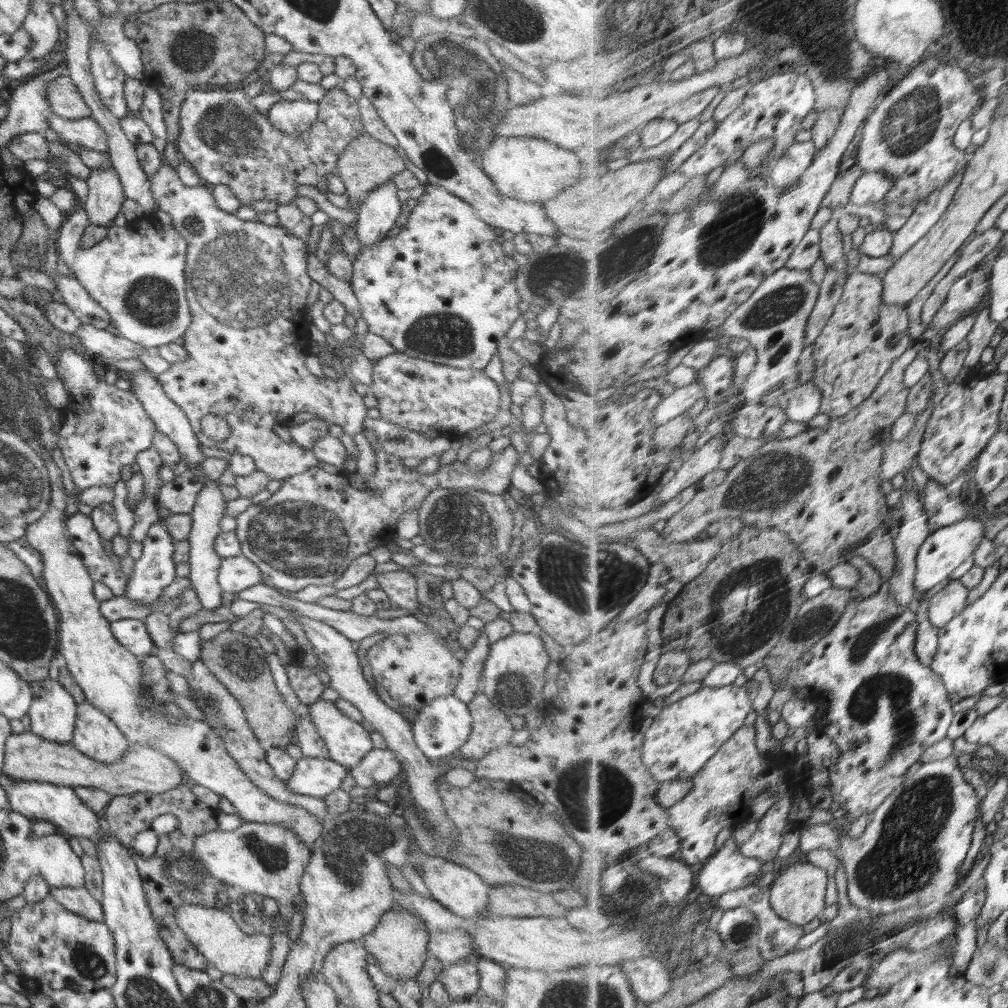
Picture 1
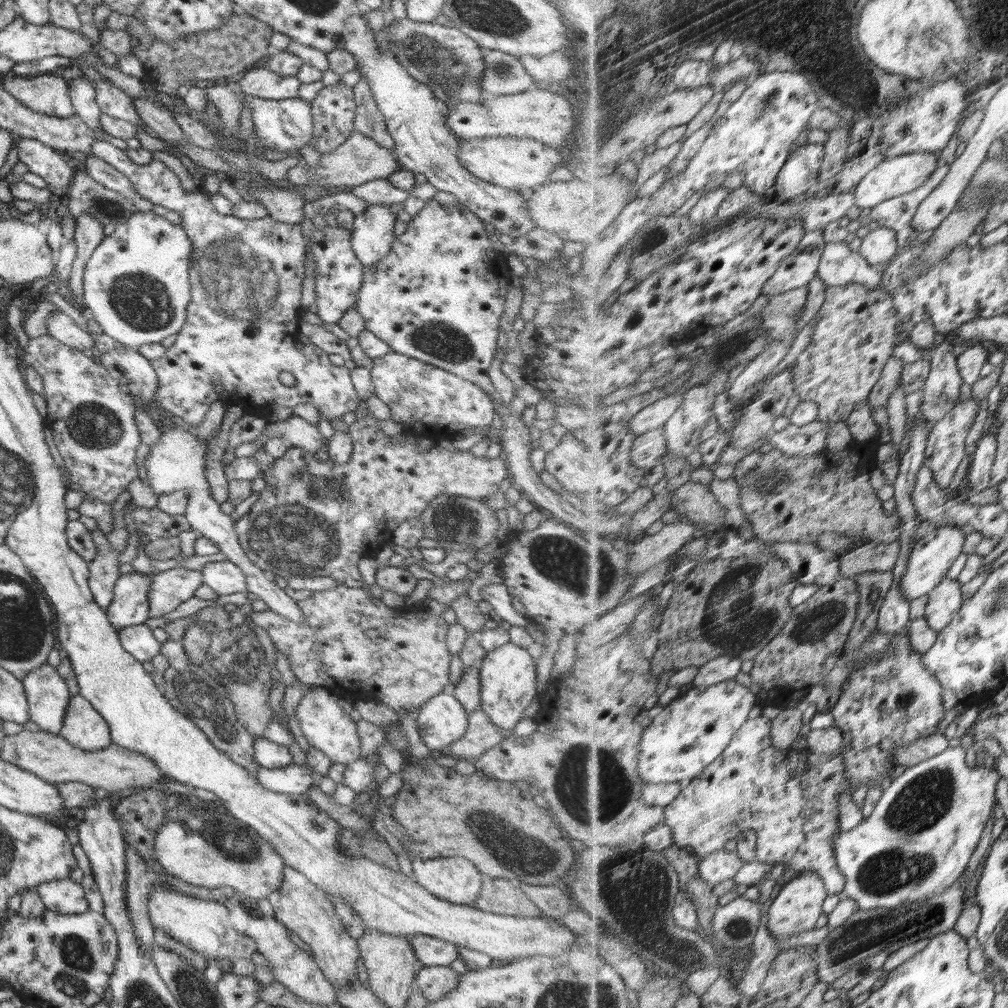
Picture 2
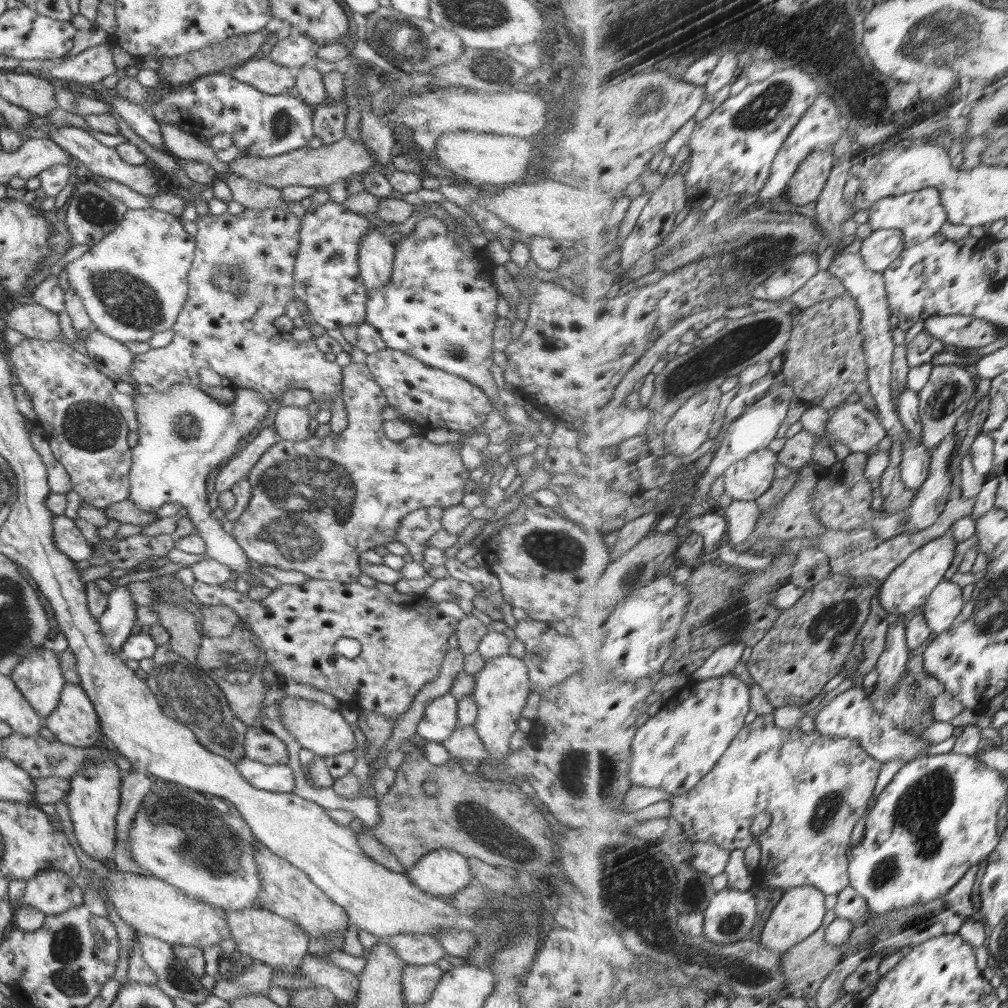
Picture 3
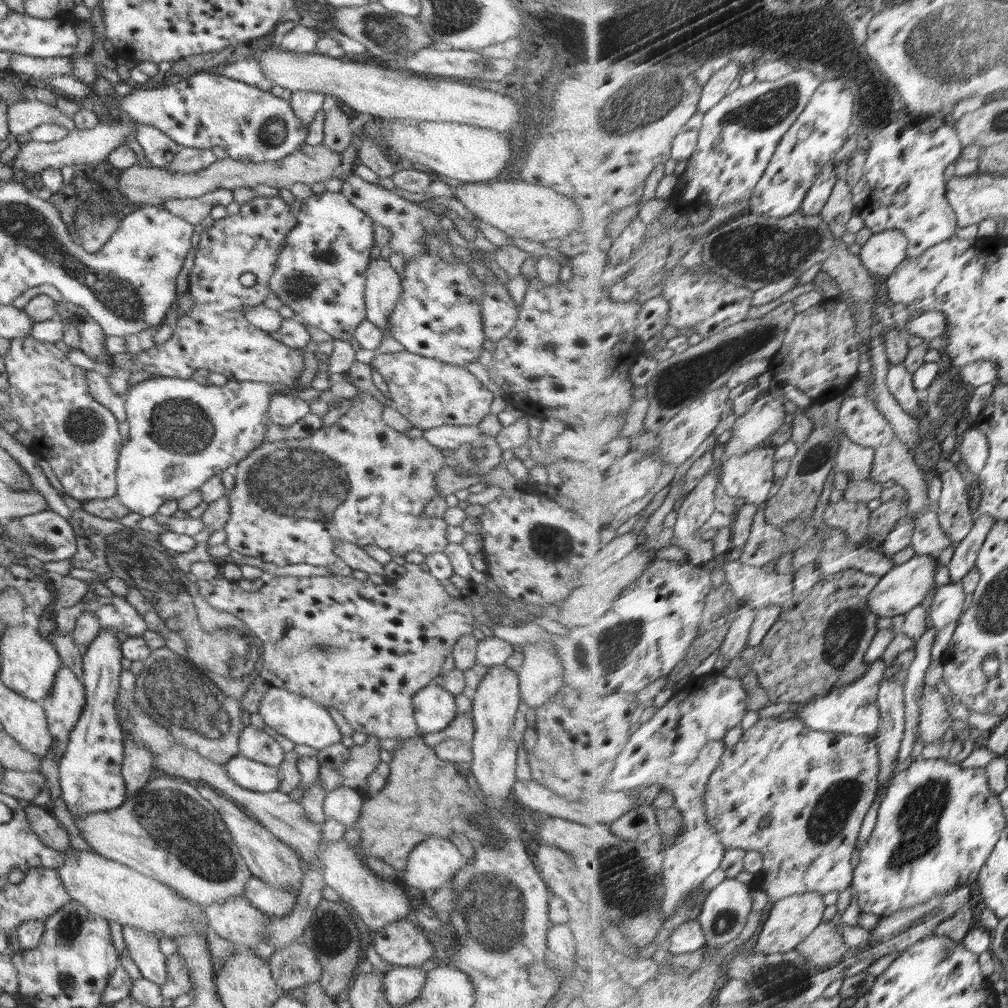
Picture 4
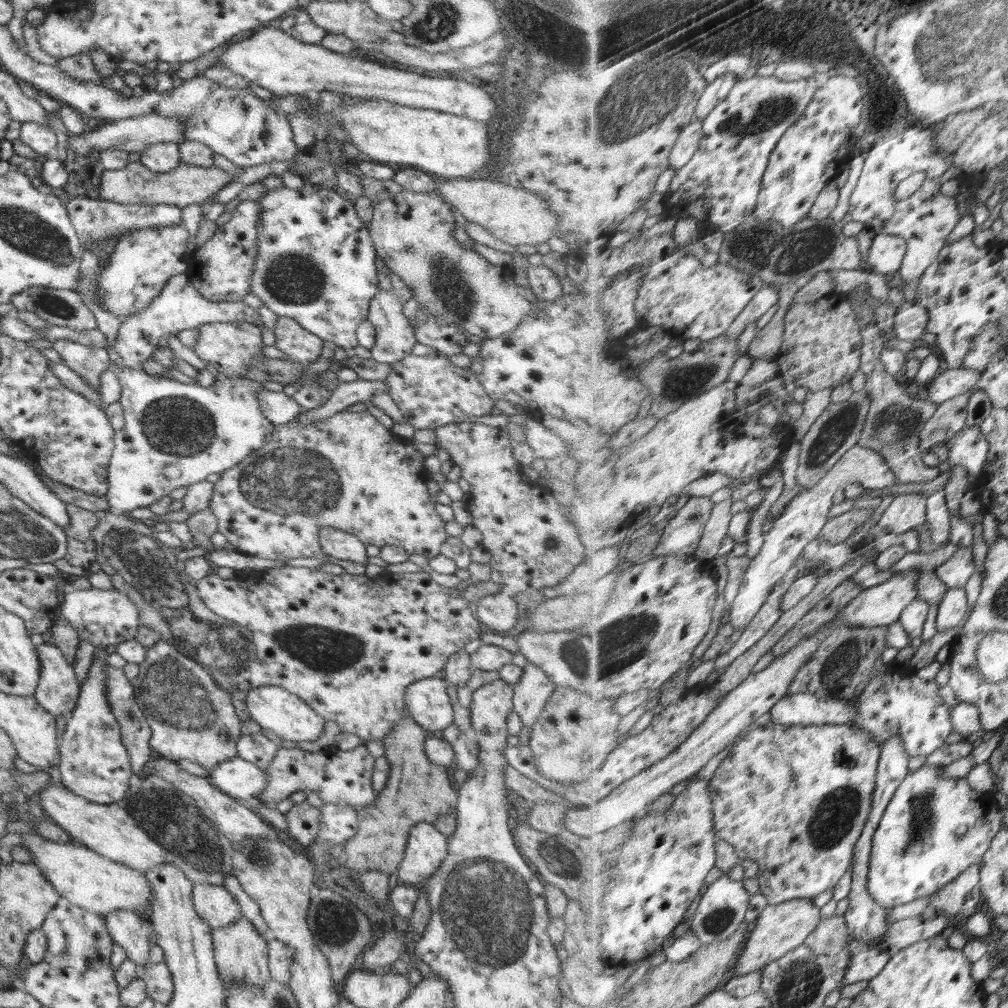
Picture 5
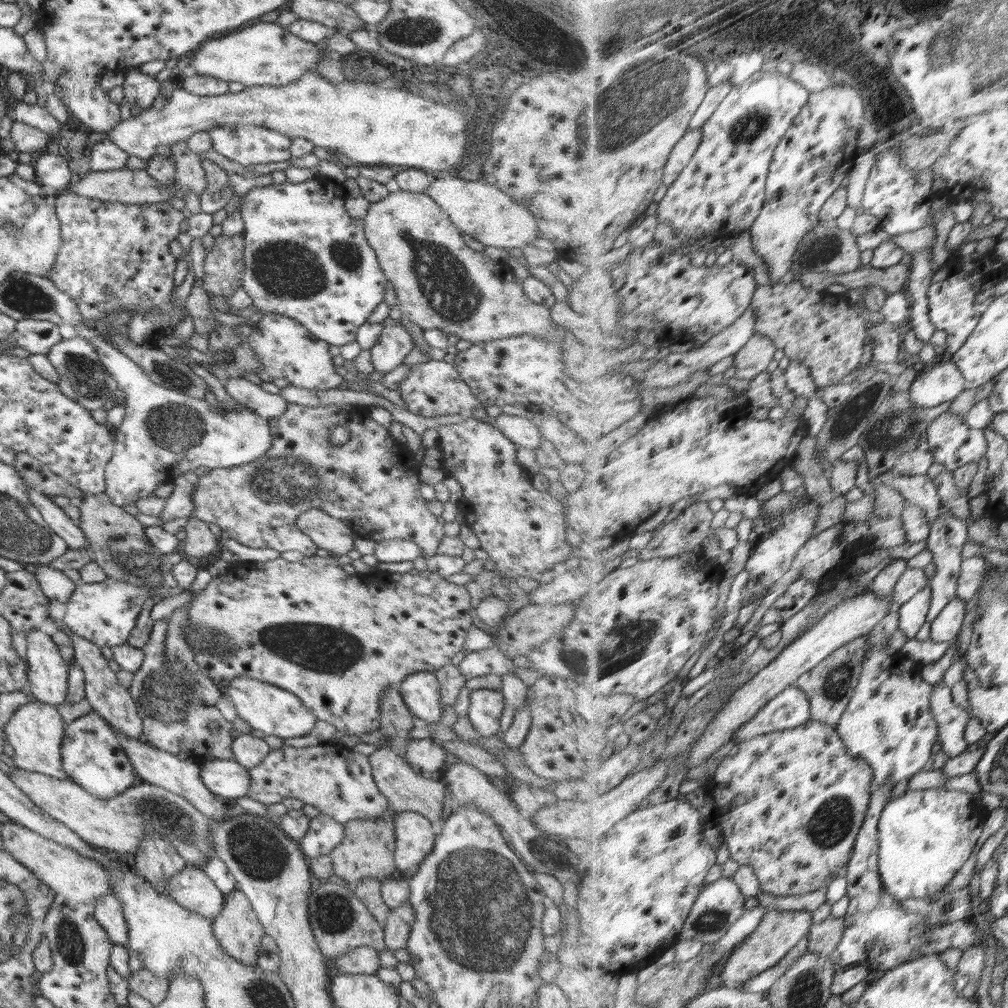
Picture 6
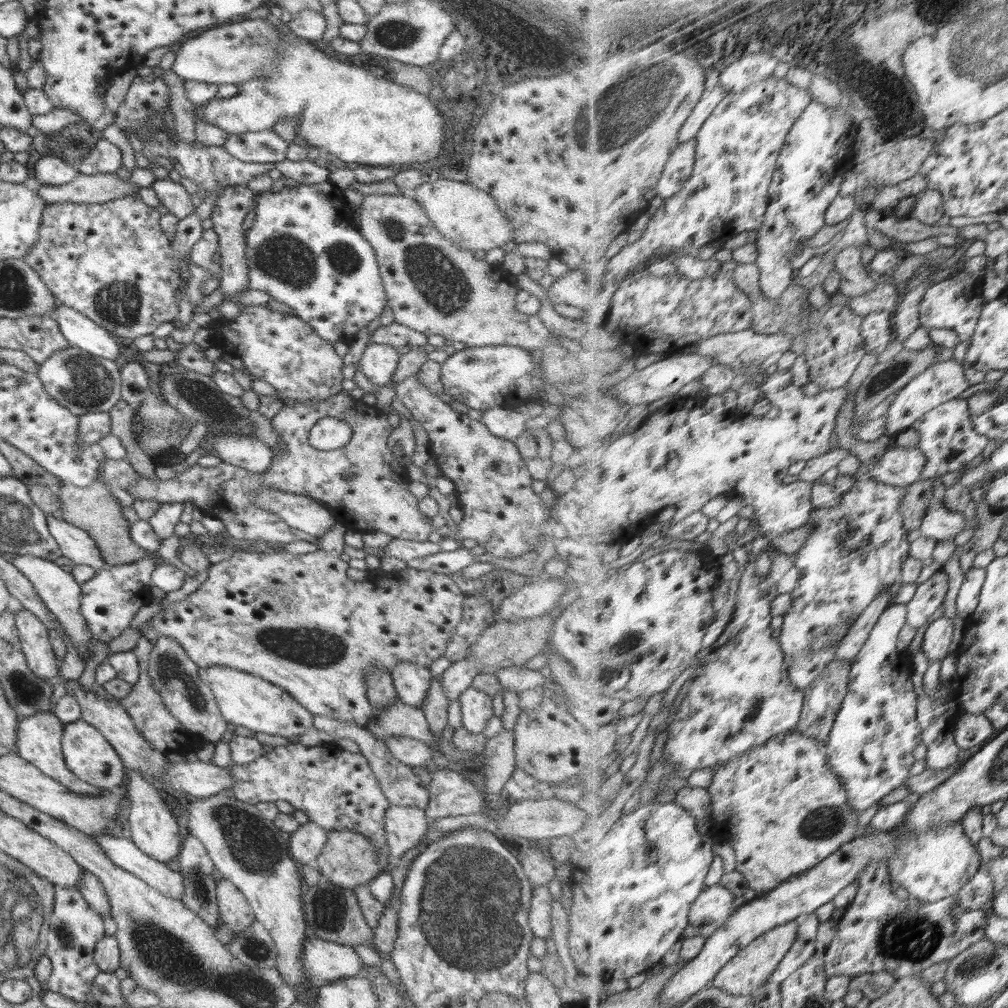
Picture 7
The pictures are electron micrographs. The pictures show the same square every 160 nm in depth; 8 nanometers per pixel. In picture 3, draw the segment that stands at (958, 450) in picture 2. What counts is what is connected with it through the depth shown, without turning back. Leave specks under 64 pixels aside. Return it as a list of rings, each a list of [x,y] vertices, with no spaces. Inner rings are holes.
[[[952,432],[934,452],[928,481],[920,488],[906,517],[905,534],[919,533],[938,522],[940,514],[946,510],[946,504],[952,494],[952,474],[950,460],[956,452],[961,434]]]

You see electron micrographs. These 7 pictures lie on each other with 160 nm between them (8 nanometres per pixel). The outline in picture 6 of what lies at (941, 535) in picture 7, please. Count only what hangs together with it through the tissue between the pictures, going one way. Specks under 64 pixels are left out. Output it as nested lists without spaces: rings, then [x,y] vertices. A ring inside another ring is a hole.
[[[889,471],[884,474],[880,473],[879,479],[884,485],[902,492],[910,504],[922,506],[926,510],[926,516],[932,527],[942,518],[942,508],[945,506],[941,492],[934,480],[927,475],[904,478],[904,476],[898,476],[896,472]]]

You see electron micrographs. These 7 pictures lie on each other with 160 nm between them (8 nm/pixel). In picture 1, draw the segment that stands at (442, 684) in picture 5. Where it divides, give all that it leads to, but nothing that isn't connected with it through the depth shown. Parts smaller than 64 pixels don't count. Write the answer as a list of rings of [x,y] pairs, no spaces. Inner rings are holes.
[[[439,696],[423,706],[417,712],[417,718],[411,723],[417,747],[431,762],[437,762],[458,752],[468,740],[472,730],[473,719],[468,711],[467,704],[458,700],[456,696]]]

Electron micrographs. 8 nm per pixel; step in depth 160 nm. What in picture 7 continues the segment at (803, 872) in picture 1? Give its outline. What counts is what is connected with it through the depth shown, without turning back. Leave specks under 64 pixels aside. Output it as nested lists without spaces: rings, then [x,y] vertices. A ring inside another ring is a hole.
[[[794,920],[775,930],[770,930],[768,934],[750,944],[737,959],[724,967],[714,980],[712,986],[738,996],[761,994],[761,990],[768,984],[768,980],[774,976],[774,972],[777,972],[780,964],[789,955],[794,944],[797,943],[799,928],[800,921]]]

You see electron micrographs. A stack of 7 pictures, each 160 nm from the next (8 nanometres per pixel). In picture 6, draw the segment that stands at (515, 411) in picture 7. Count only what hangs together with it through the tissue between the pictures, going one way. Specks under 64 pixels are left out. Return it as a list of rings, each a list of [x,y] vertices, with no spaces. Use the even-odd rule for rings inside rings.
[[[501,413],[495,418],[493,425],[514,445],[520,444],[522,448],[535,451],[540,447],[541,434],[536,425],[526,417]]]

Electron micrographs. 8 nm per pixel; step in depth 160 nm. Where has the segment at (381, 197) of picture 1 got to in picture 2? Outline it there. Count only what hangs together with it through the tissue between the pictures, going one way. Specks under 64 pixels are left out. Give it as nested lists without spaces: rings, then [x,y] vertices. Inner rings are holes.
[[[371,204],[362,214],[356,215],[351,231],[351,245],[363,267],[374,266],[388,254],[394,242],[394,223],[397,218],[388,205]]]

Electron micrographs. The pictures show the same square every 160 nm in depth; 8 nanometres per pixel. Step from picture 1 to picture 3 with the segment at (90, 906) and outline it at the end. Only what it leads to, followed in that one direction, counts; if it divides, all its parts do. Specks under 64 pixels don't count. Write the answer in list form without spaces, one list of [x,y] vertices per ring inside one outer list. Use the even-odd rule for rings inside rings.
[[[44,870],[27,881],[24,895],[16,906],[11,902],[12,914],[22,905],[32,905],[45,915],[59,915],[83,904],[82,883],[58,870]]]

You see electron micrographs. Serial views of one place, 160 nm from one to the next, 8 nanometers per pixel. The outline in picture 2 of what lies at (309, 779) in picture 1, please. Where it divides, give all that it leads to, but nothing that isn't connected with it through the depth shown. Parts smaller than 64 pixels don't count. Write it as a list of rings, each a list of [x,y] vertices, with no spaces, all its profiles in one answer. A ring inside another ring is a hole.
[[[290,763],[282,768],[264,768],[259,766],[255,777],[264,788],[282,794],[306,794],[308,789],[315,784],[318,785],[319,777],[322,775],[315,772],[309,765]]]

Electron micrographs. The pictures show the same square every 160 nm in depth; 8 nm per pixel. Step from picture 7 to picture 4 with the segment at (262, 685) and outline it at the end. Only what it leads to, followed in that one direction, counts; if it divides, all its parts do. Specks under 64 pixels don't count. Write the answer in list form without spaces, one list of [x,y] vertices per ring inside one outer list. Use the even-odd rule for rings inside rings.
[[[270,686],[259,705],[259,712],[264,723],[295,744],[312,746],[322,750],[328,746],[340,743],[342,735],[327,709],[316,704],[310,697],[288,692],[286,689]]]

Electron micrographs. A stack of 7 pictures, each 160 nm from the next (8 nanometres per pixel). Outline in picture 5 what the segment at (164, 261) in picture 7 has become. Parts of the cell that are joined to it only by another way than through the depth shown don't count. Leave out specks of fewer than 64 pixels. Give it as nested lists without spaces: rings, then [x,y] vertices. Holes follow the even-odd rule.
[[[79,195],[72,201],[68,201],[64,206],[81,242],[83,252],[89,250],[86,248],[87,243],[98,242],[102,238],[106,238],[106,240],[112,238],[112,236],[120,238],[122,235],[138,229],[181,224],[181,208],[170,204],[118,204],[111,200],[90,199]]]

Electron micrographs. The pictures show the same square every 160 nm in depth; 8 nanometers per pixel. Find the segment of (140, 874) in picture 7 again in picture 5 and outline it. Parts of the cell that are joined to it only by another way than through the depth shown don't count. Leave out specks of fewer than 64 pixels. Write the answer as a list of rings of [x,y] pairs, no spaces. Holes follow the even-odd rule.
[[[207,882],[193,885],[192,902],[198,917],[211,929],[228,927],[240,917],[237,900],[224,888]]]

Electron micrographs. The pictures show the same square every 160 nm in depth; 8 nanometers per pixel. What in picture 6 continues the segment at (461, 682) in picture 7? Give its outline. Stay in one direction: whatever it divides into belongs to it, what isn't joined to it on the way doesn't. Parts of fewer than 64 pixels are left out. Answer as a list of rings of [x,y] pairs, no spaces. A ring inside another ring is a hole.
[[[496,646],[469,652],[457,665],[465,680],[485,674],[504,676],[513,673],[515,667],[512,660],[504,656]]]

